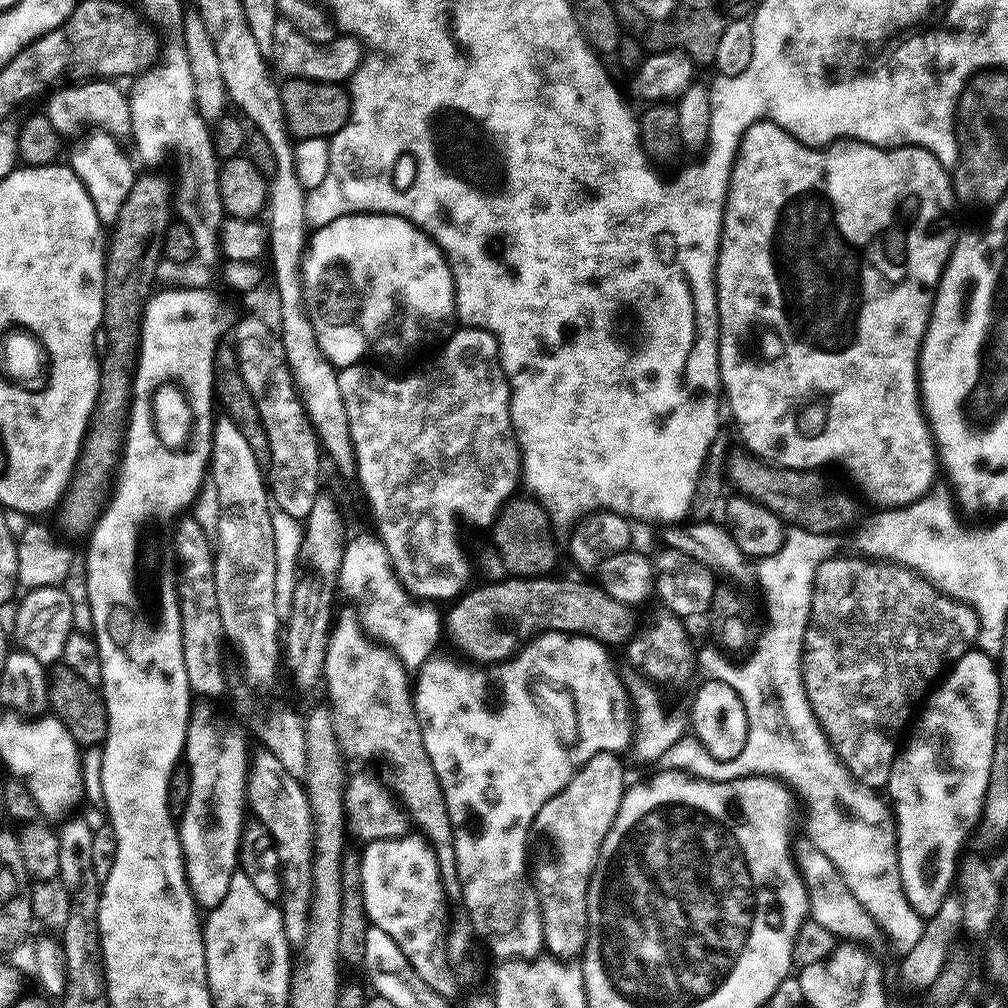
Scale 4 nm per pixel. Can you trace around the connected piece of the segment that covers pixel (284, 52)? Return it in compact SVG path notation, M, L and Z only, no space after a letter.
M283 18L277 19L274 26L274 46L270 53L274 61L274 68L281 72L281 77L291 78L293 76L305 76L308 80L317 80L318 82L330 82L331 84L344 84L351 80L353 74L358 70L366 55L365 41L358 36L351 34L337 34L330 42L317 44L308 39L303 32L299 31L295 24Z

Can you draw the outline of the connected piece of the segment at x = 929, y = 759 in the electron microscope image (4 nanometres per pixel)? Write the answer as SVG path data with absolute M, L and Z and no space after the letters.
M969 650L963 658L951 665L947 675L927 697L923 708L919 713L920 721L919 716L915 721L916 729L915 724L911 729L912 737L911 732L907 737L908 745L906 740L892 764L886 793L896 821L896 861L900 867L904 896L919 916L929 918L950 895L951 888L948 887L956 872L958 876L960 851L972 827L982 820L988 782L993 779L992 755L996 749L996 727L1000 721L1000 673L997 661L979 650Z

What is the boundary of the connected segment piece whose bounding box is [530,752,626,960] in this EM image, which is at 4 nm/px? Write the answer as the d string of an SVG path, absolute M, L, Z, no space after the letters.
M603 752L590 758L562 791L544 803L532 823L530 848L534 855L530 860L530 876L542 897L540 916L544 919L544 947L564 960L583 957L584 944L588 941L588 887L594 879L600 847L626 791L624 764L620 760L623 759L614 752Z

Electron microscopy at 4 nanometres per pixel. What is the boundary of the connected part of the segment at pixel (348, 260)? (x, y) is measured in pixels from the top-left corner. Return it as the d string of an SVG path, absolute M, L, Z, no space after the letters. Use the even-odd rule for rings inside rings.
M379 214L343 216L326 226L315 229L307 241L302 265L304 303L307 305L308 316L312 320L318 346L321 348L322 354L337 369L345 368L351 364L361 363L367 357L364 356L367 352L372 356L408 356L411 352L418 351L423 344L430 343L431 340L437 340L437 342L443 341L446 336L444 327L451 320L454 320L454 313L456 311L455 286L453 284L452 269L444 253L437 250L435 240L431 239L427 232L421 232L415 224L411 224L403 218L397 219L395 222L390 222L394 224L387 224L387 222L389 221L383 215ZM375 268L393 268L396 271L396 277L371 276L368 272L374 271Z

